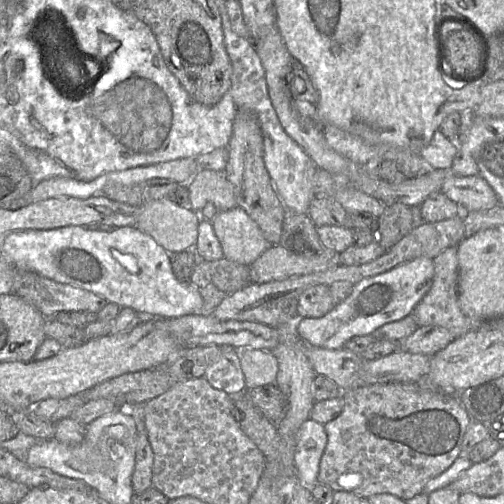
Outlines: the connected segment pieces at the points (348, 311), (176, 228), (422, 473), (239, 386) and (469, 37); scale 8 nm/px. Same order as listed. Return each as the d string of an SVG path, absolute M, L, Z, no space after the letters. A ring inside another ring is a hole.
M420 257L353 285L351 294L321 318L299 318L296 328L307 344L329 350L341 349L353 337L370 335L384 324L413 313L428 293L434 277L433 259Z
M168 198L152 200L137 206L135 227L150 235L169 254L192 250L198 236L201 215L190 207L185 208Z
M376 383L343 391L341 414L326 423L328 441L321 457L318 483L334 492L344 491L369 498L390 494L409 500L423 493L425 486L462 454L464 436L474 422L462 405L459 395L449 394L419 383Z
M230 345L218 346L221 348L220 357L208 367L204 377L214 388L231 396L244 393L247 387L238 349Z
M452 22L444 24L441 33L453 69L463 77L472 75L479 65L480 47L476 36Z

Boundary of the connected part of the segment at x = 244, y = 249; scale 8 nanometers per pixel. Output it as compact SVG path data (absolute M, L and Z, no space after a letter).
M240 207L221 211L210 221L227 260L250 265L269 246L256 222Z

